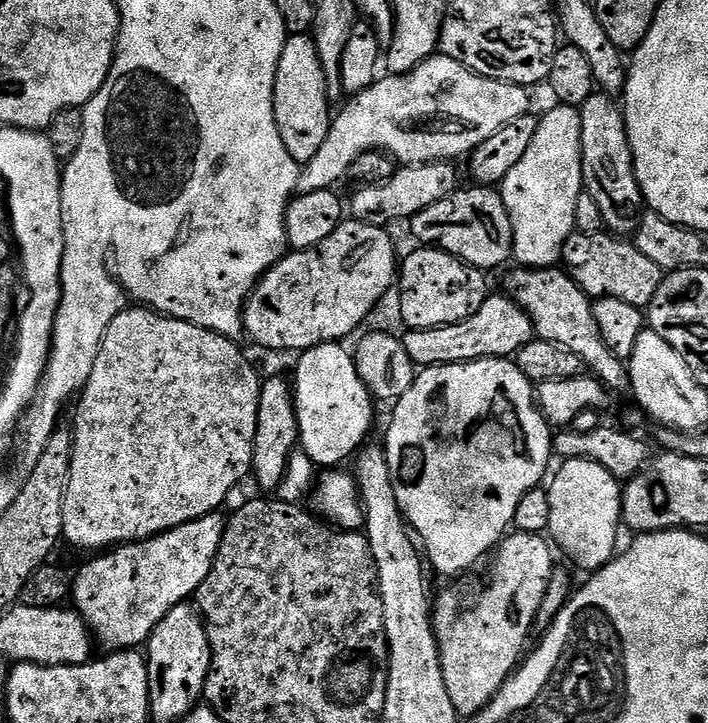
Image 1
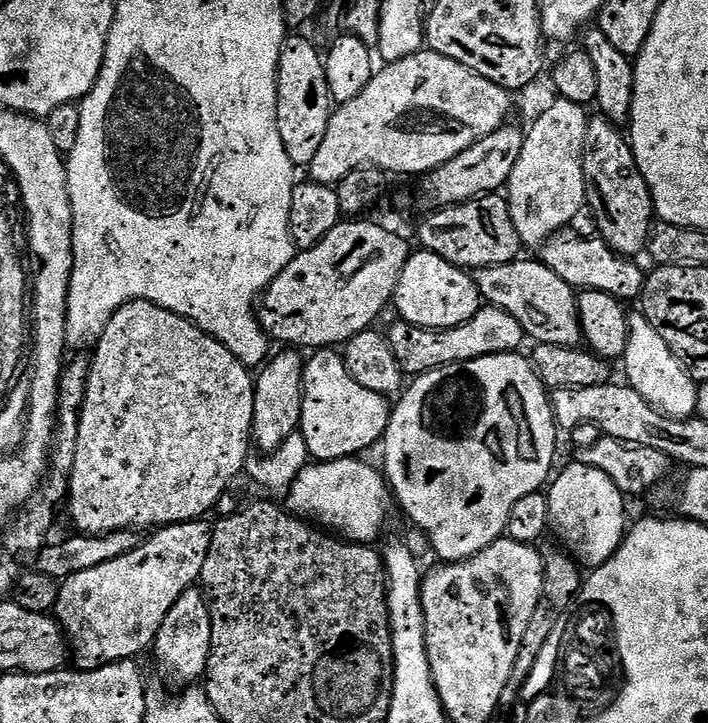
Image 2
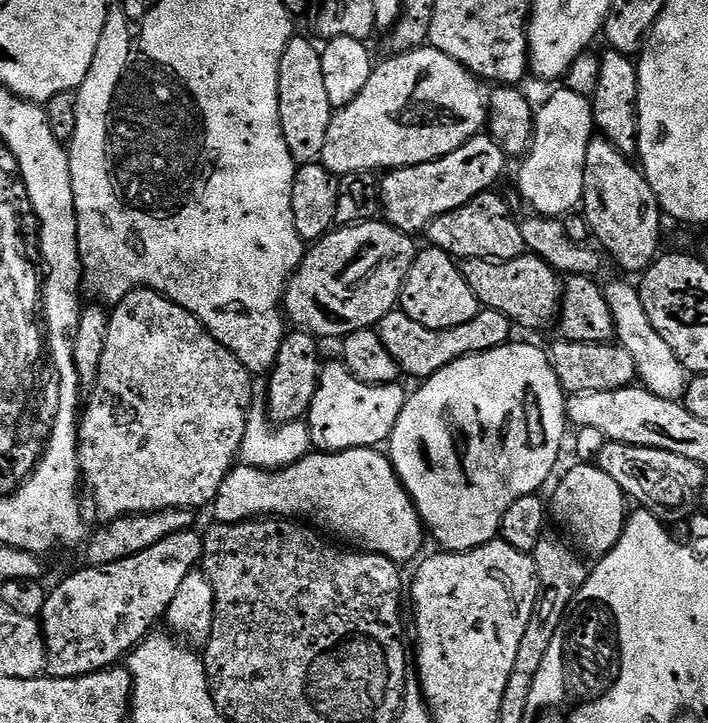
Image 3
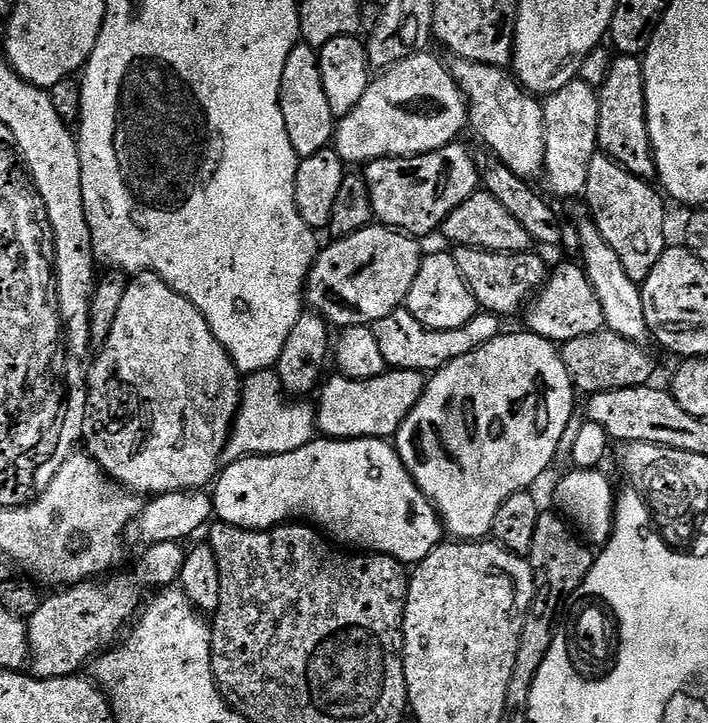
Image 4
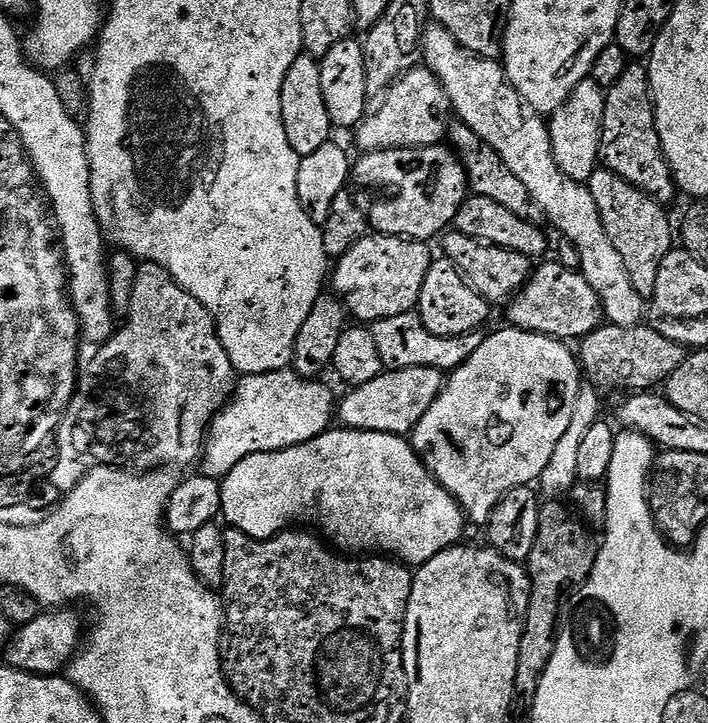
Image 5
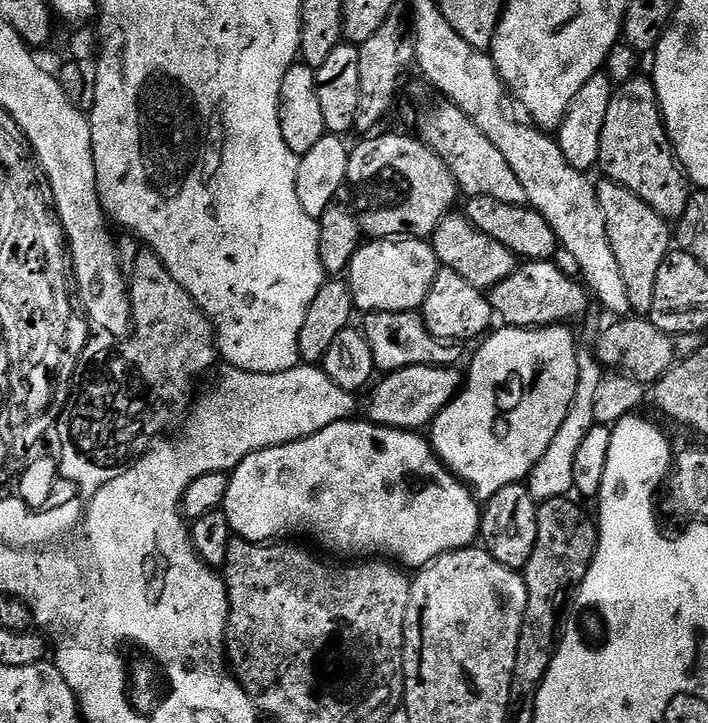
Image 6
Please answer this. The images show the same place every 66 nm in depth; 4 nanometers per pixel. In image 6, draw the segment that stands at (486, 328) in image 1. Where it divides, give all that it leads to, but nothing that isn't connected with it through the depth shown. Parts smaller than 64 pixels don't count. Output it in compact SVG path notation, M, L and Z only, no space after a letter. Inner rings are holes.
M369 312L363 317L362 331L370 342L374 362L381 373L389 374L406 367L429 365L456 366L460 363L461 345L435 340L424 325L423 315L416 312Z

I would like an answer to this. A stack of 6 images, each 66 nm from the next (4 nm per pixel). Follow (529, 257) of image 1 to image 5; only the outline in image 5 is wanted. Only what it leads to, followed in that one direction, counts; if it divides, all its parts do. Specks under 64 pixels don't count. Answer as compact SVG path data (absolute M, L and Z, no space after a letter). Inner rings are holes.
M591 78L583 80L566 98L557 112L547 121L554 158L562 174L570 180L587 182L600 164L600 139L602 138L602 118L604 117L605 89L600 88Z

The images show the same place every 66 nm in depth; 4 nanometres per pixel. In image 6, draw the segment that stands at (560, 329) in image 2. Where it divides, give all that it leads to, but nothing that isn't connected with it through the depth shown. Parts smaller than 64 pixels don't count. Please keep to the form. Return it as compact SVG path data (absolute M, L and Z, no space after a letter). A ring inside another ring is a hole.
M456 215L444 216L430 237L432 249L441 265L454 270L454 274L462 274L462 278L466 278L466 282L470 282L470 286L481 290L490 290L494 286L498 286L498 282L502 282L502 278L510 278L510 274L516 269L518 257L510 250L506 250L506 246L502 246L502 242L494 242L494 238L490 238L490 234L482 234L469 222L467 215Z

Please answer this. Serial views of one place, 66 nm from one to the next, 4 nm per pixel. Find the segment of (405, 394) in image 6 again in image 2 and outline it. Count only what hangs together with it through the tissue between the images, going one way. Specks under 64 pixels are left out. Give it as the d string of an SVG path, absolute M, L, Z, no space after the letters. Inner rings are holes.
M317 349L311 356L304 368L303 416L300 419L300 435L307 444L309 455L318 462L336 461L362 454L375 443L377 445L388 429L392 409L389 399L355 382L344 364L343 355L337 349Z

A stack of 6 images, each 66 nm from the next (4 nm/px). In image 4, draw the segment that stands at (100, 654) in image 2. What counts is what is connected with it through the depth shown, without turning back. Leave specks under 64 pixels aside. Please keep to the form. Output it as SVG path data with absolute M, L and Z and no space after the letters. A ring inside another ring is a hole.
M183 543L154 544L144 554L136 564L136 576L112 574L103 582L74 584L41 599L40 609L26 621L31 675L37 680L77 675L83 664L91 665L101 652L113 647L121 639L120 631L137 619L145 603L144 588L163 590L179 581L186 555Z

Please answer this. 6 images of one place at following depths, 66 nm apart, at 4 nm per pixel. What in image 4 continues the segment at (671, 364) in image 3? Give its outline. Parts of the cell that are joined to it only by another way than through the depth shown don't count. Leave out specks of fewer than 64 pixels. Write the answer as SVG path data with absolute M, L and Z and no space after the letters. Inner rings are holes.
M581 219L579 225L584 247L580 251L579 259L582 261L584 273L588 275L594 286L594 294L598 294L598 302L602 302L605 329L627 340L647 341L650 333L646 326L646 310L642 310L640 285L633 282L630 274L626 274L626 270L622 270L622 262L618 259L618 254L614 254L614 250L610 250L606 238L602 238L602 234L598 234L596 225L592 223L591 219Z

